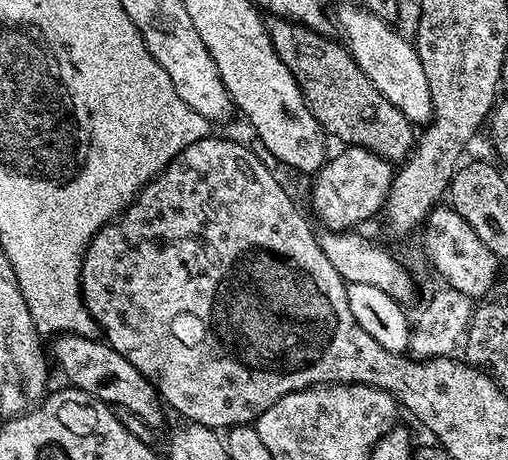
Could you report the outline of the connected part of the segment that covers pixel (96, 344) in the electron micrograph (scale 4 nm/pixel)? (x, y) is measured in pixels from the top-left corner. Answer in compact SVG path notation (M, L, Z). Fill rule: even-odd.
M59 334L54 340L54 355L67 378L66 381L110 406L124 408L150 425L162 419L160 396L139 370L103 340L84 335Z

